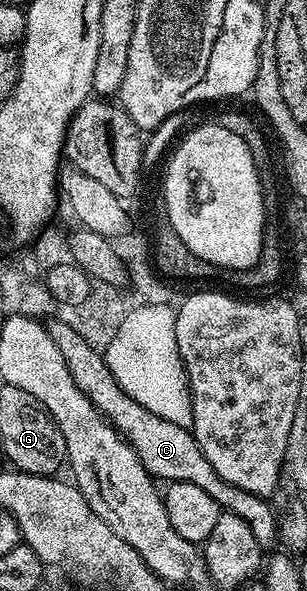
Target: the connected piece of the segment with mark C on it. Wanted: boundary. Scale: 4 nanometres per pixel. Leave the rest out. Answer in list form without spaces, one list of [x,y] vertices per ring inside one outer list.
[[[54,318],[49,321],[48,327],[60,354],[64,354],[76,386],[80,386],[80,390],[88,394],[88,398],[105,414],[110,425],[136,450],[148,475],[158,482],[190,480],[192,486],[200,486],[200,490],[204,490],[208,498],[215,500],[222,512],[231,512],[244,518],[263,550],[279,547],[280,520],[276,512],[274,516],[273,510],[270,509],[271,501],[267,497],[248,494],[248,490],[240,490],[240,486],[224,482],[224,478],[216,474],[212,462],[204,458],[204,450],[200,450],[190,428],[181,428],[176,426],[176,422],[168,422],[168,418],[152,414],[152,410],[144,410],[144,406],[140,406],[140,402],[133,400],[116,382],[112,370],[108,370],[105,355],[99,349],[90,346],[84,338],[80,338],[76,331],[64,322]]]

